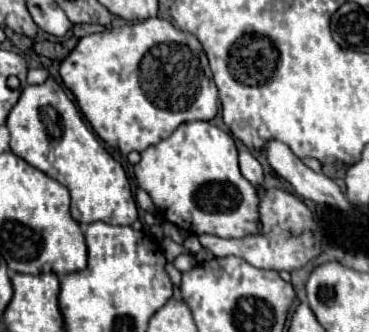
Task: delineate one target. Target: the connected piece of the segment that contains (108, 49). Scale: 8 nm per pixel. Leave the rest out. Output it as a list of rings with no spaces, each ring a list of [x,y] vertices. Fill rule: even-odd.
[[[149,18],[83,36],[61,62],[59,74],[63,84],[73,92],[83,116],[97,136],[111,148],[119,148],[121,154],[129,154],[133,150],[143,152],[147,146],[165,140],[179,124],[213,120],[219,110],[219,94],[203,46],[199,46],[199,40],[193,34],[175,28],[163,18]]]

